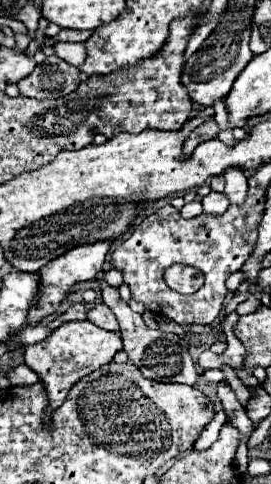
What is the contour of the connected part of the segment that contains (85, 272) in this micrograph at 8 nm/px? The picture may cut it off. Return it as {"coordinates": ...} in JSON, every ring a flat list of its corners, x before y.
{"coordinates":[[101,243,101,245,83,245,77,249,71,249,69,253,53,259,47,267,41,269,41,289,45,289,45,293,41,293,41,301,37,301,37,305,33,305,33,313,29,313,29,325,37,325,41,319,45,319,47,315,55,313,57,305,65,299,65,295,69,293,69,287,79,283,79,281,87,281,93,279,105,261,105,255,109,251,111,243]]}

